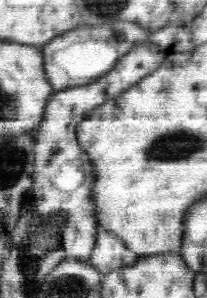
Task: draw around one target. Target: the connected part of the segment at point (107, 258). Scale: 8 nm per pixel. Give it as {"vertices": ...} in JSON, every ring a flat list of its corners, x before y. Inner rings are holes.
{"vertices":[[99,229,94,250,88,259,103,276,136,262,140,256,130,250,114,233]]}

